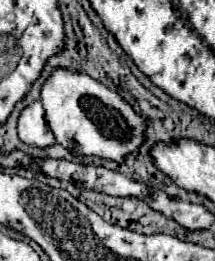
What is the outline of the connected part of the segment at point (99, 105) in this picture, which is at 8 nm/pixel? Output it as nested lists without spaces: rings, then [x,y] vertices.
[[[54,68],[42,84],[40,100],[56,142],[82,156],[100,156],[122,162],[126,154],[144,142],[146,120],[138,116],[118,92],[106,88],[84,72]]]

